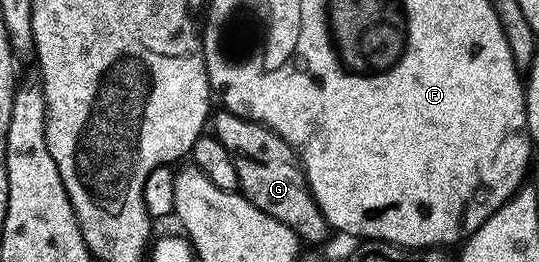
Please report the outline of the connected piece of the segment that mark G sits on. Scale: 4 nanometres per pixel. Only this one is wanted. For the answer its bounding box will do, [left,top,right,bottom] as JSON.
[210,109,330,245]

